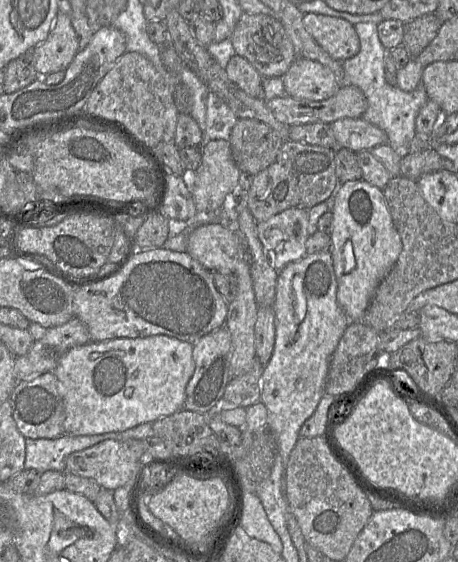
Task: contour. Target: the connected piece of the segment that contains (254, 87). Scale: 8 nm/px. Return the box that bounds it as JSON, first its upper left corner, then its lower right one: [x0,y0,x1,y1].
[226,54,263,97]

